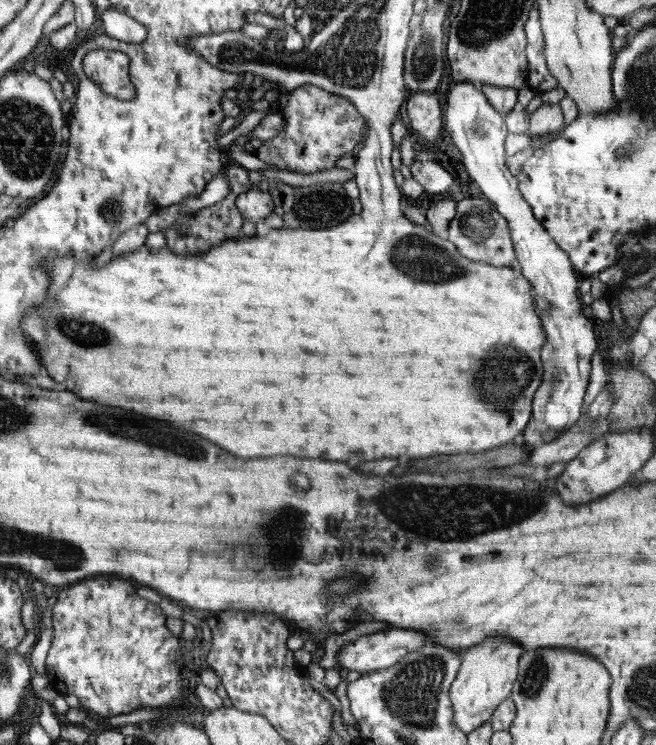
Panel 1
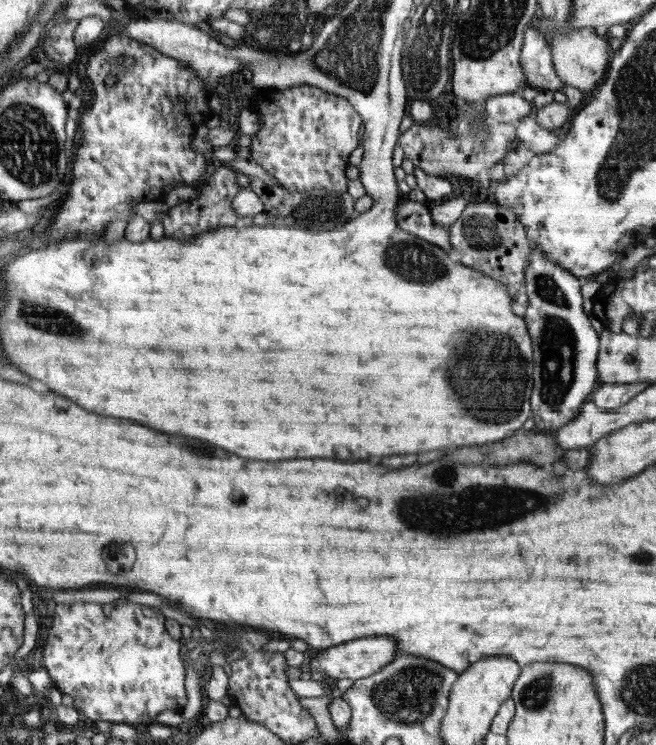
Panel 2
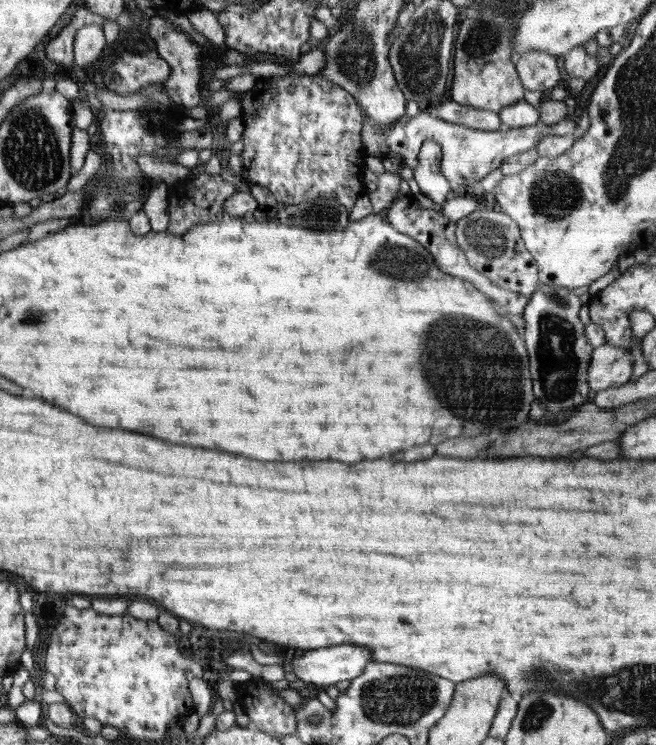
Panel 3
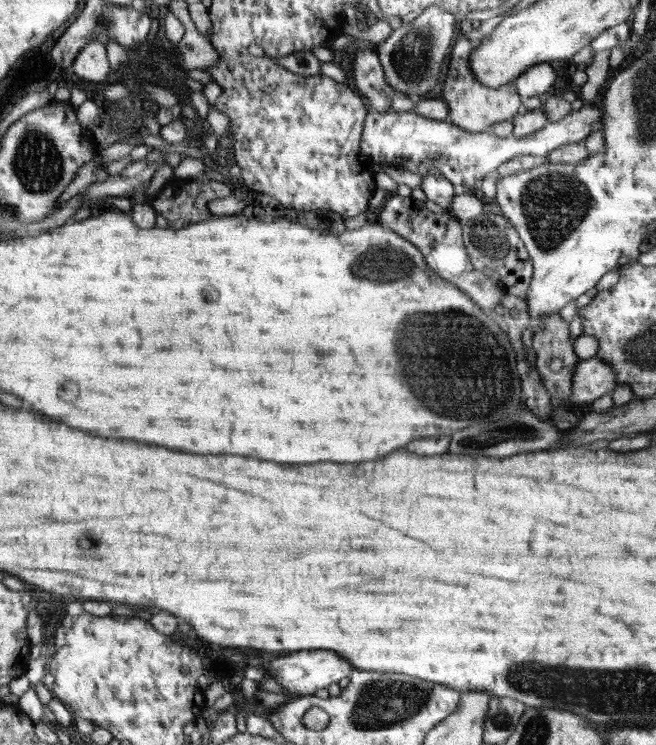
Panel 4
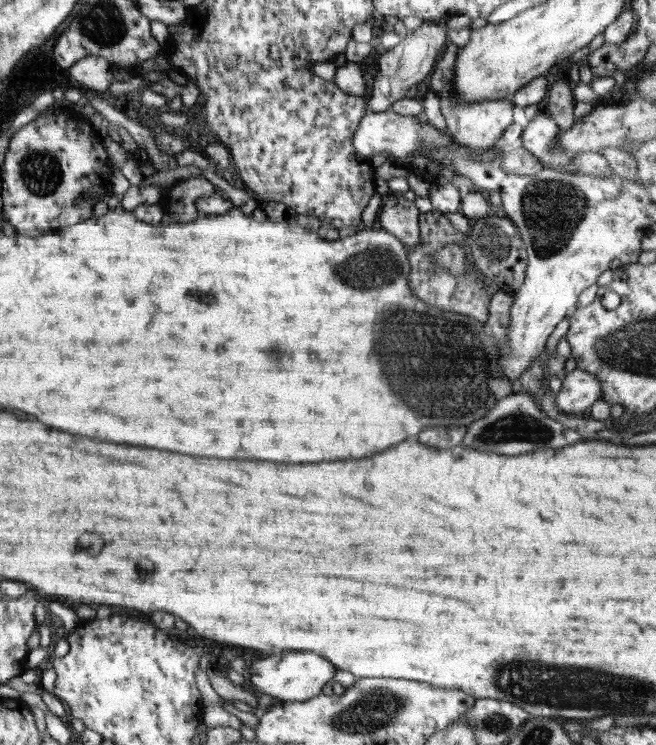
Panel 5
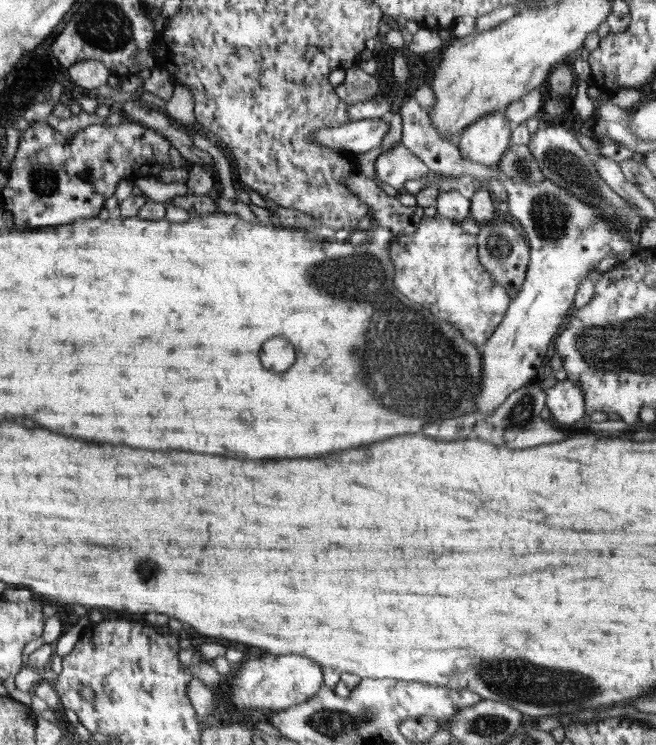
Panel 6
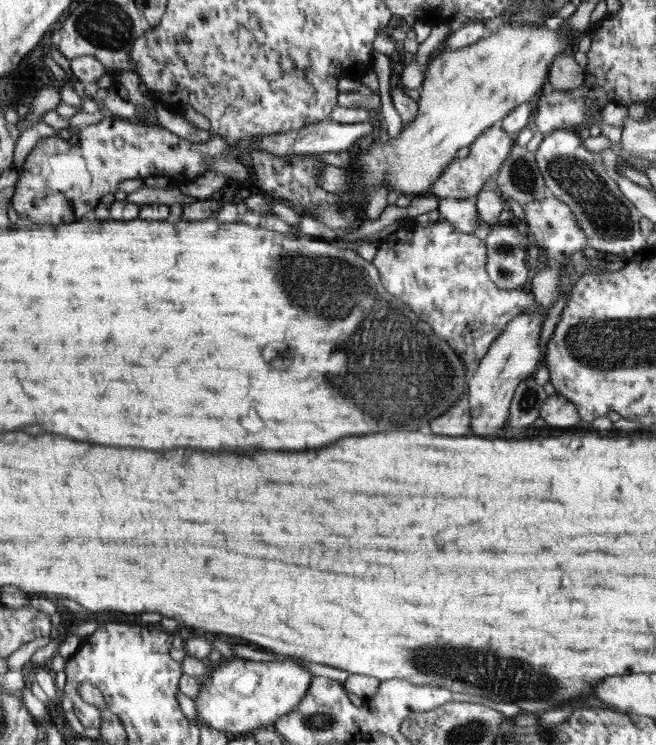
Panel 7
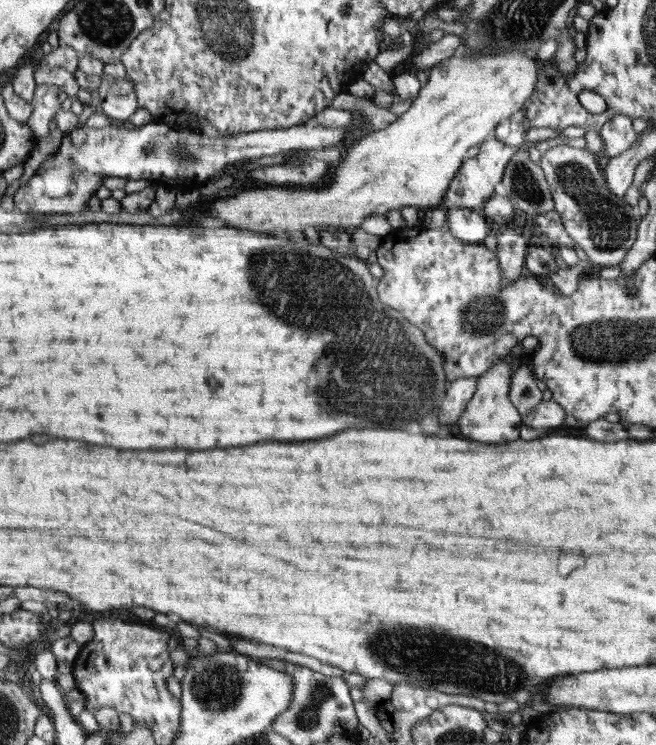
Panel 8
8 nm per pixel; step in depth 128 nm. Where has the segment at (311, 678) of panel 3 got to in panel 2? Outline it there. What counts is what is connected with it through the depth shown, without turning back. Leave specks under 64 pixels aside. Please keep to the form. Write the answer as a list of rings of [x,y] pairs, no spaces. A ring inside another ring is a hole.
[[[370,636],[358,638],[358,640],[345,642],[324,650],[310,651],[308,653],[309,667],[311,672],[319,670],[325,679],[336,682],[341,678],[358,680],[380,672],[397,656],[399,656],[399,642],[395,638],[384,638],[384,636]]]

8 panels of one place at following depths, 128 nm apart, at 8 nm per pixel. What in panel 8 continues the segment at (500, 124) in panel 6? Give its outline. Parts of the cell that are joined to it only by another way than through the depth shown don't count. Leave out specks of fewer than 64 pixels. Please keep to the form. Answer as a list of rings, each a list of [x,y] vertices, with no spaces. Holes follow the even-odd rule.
[[[495,136],[488,141],[482,142],[479,147],[480,152],[478,152],[475,159],[466,158],[462,161],[460,172],[450,181],[444,205],[448,207],[466,207],[480,211],[495,193],[494,186],[503,179],[506,165],[512,159],[516,149],[504,142],[500,142],[500,139]]]

